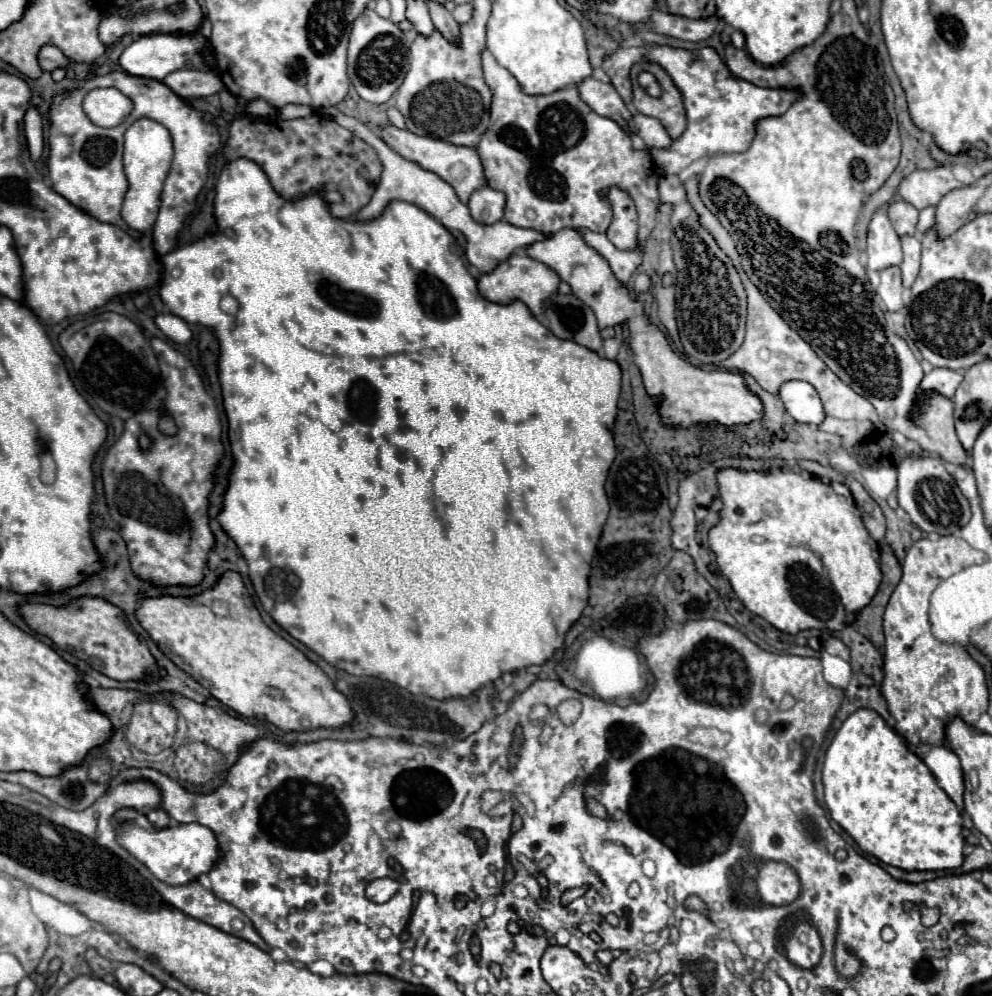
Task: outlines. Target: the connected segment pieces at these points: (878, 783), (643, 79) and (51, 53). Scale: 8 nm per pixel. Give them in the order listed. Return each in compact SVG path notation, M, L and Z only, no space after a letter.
M857 709L843 721L825 753L823 787L831 819L851 835L863 853L871 853L879 861L905 871L943 871L961 867L965 845L961 835L961 813L937 785L935 777L931 777L927 765L907 749L907 743L875 711Z
M642 71L638 76L638 82L646 90L646 92L649 95L651 95L653 97L657 96L657 98L659 97L659 94L661 96L662 90L661 90L659 84L657 83L657 80L655 79L653 74L649 73L647 71Z
M43 45L43 47L39 49L39 53L37 53L37 63L39 63L39 67L41 67L43 71L53 71L53 69L57 69L57 67L67 67L67 65L69 65L67 59L63 57L63 53L61 53L57 47L53 47L53 45Z

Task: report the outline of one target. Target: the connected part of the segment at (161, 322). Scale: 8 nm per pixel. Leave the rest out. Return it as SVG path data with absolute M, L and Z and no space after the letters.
M161 313L155 319L155 325L175 343L187 343L191 339L191 331L187 327L187 323L183 319L179 319L177 315L171 313Z

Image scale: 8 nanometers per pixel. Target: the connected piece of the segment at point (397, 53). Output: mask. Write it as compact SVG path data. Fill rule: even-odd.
M365 9L355 21L349 35L349 79L361 99L385 103L403 83L409 69L409 51L403 31L389 19L379 17L373 9Z

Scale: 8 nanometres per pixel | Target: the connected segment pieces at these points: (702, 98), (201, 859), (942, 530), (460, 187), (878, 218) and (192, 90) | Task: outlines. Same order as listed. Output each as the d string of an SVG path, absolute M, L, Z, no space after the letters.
M641 45L641 47L619 47L607 59L603 59L603 65L601 65L611 79L611 85L617 89L617 93L625 101L625 105L631 105L631 101L627 101L627 93L631 93L629 71L639 61L659 63L669 73L675 87L681 91L683 105L687 111L685 133L677 137L669 147L651 151L655 165L663 169L665 173L679 173L691 161L705 155L747 151L755 137L755 123L765 117L783 115L791 107L791 103L799 97L797 91L763 89L735 77L713 47L687 51L687 49L677 49L671 45L657 45L657 47Z
M125 821L117 825L117 843L125 847L137 861L141 861L157 879L169 885L185 885L187 881L197 879L201 873L209 873L219 857L219 845L215 845L215 835L211 829L199 823L179 823L177 827L165 829L143 829L135 821Z
M907 457L907 461L899 463L897 499L899 505L909 513L911 521L925 533L937 533L941 537L947 537L965 527L971 519L967 497L961 493L957 483L945 469L943 461L935 457L925 457L925 459Z
M387 125L385 129L381 129L381 139L395 151L399 153L401 157L409 159L409 161L415 161L421 169L425 171L431 171L435 175L439 175L443 181L447 181L459 195L459 199L463 203L469 201L471 193L483 185L487 185L485 181L485 175L483 175L483 165L481 165L481 159L477 155L475 149L471 147L459 147L459 145L451 145L447 141L439 141L439 139L433 139L433 137L419 137L407 129L397 129L393 125Z
M879 209L867 231L867 269L883 271L893 265L901 265L901 239L895 233L887 213Z
M179 69L179 71L173 71L169 73L163 83L173 89L175 93L179 93L179 97L183 99L195 99L195 97L207 97L207 95L213 95L217 91L223 89L223 81L221 77L207 69L207 71L201 71L201 69Z

